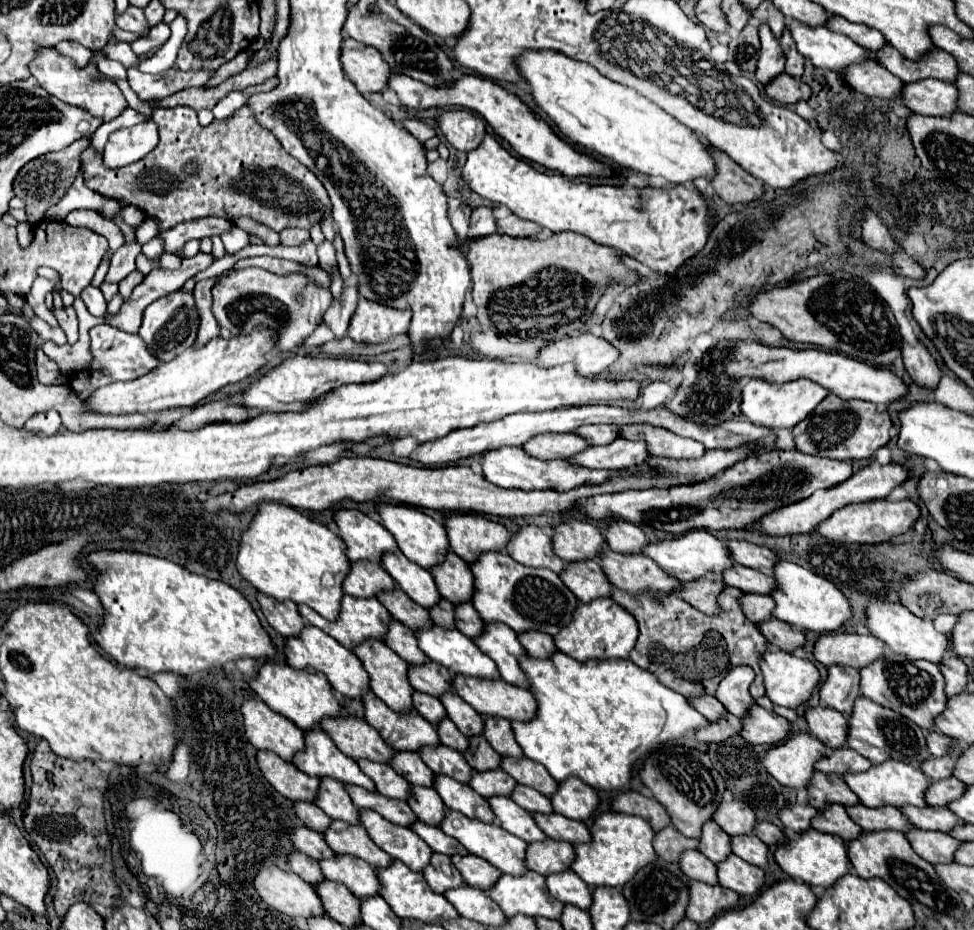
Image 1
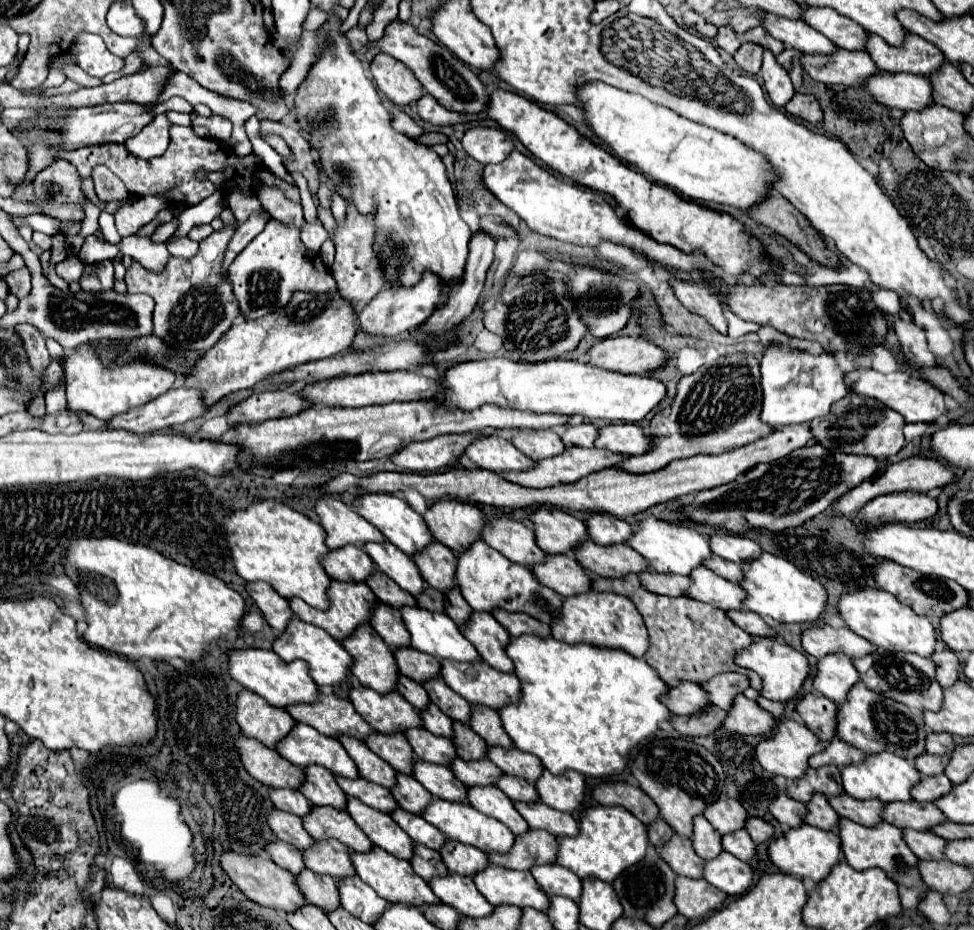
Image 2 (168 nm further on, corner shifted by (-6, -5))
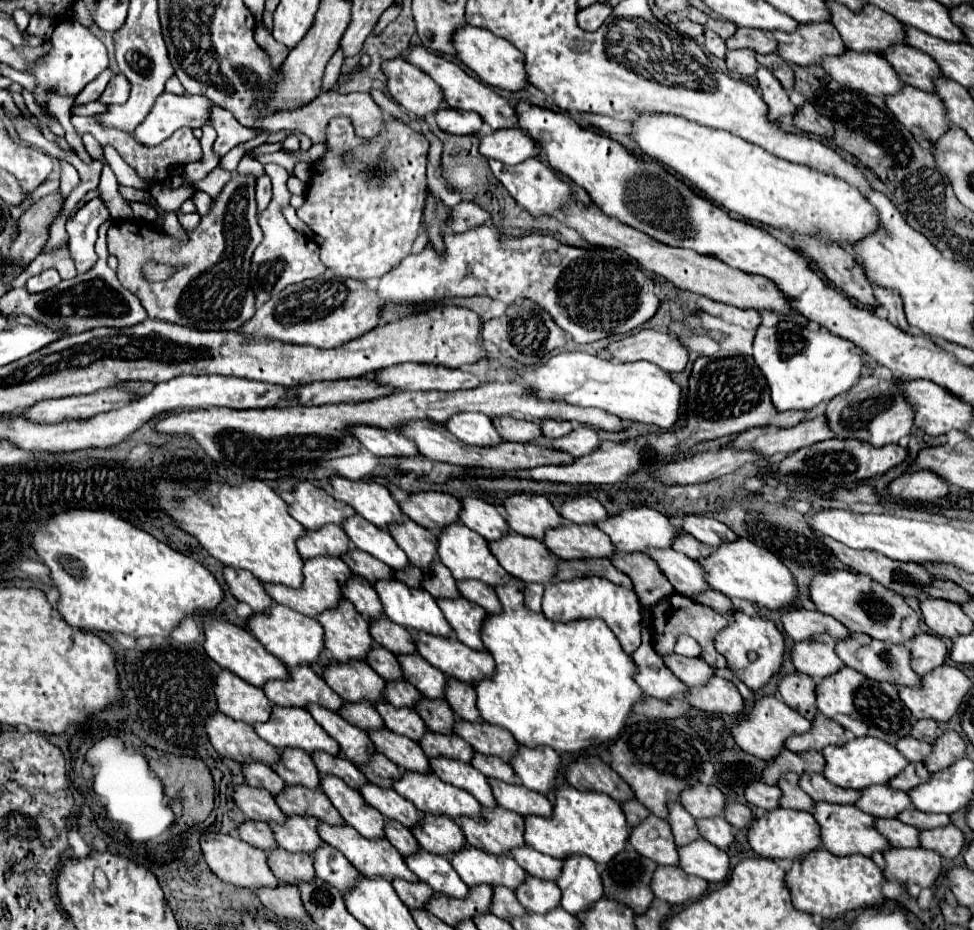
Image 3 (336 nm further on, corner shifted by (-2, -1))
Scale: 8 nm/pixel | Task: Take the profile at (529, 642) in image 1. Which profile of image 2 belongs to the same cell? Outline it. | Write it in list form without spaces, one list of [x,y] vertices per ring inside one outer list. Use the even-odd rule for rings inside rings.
[[[496,609],[492,613],[496,617],[496,621],[510,631],[512,637],[520,637],[520,635],[534,635],[534,637],[550,637],[552,631],[548,629],[548,625],[542,625],[540,621],[524,615],[524,613],[508,613],[502,609]]]

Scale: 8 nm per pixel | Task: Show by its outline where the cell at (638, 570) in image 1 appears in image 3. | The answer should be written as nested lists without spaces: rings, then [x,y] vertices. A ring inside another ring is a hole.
[[[564,523],[562,529],[548,529],[544,535],[544,545],[560,559],[608,559],[614,553],[612,541],[596,525]]]

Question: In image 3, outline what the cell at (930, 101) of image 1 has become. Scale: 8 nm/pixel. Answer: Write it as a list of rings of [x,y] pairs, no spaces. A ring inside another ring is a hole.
[[[852,53],[822,57],[820,67],[840,85],[864,91],[870,95],[892,95],[902,89],[902,81],[892,69],[892,65],[882,57],[872,57],[870,53]]]

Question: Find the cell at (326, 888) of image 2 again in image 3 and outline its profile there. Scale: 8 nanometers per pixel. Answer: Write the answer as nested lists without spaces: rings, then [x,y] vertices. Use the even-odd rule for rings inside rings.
[[[276,847],[268,853],[268,865],[278,881],[296,883],[296,881],[310,881],[314,873],[312,857],[306,853],[288,853],[286,849]]]

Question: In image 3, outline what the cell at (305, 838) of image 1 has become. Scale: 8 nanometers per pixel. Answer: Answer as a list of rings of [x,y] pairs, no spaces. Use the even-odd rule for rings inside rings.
[[[240,783],[232,791],[232,801],[236,801],[236,805],[242,809],[242,813],[254,821],[260,819],[264,823],[270,823],[270,821],[284,823],[284,819],[286,819],[286,815],[276,805],[274,797],[270,793],[264,793],[264,789],[252,789],[246,783]]]

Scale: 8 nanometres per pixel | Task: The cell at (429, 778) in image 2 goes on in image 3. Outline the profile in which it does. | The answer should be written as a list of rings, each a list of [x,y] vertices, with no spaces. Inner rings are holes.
[[[388,727],[372,731],[372,733],[368,733],[368,737],[374,743],[376,751],[384,753],[400,769],[406,769],[406,771],[412,769],[412,771],[420,771],[420,773],[430,771],[428,757],[424,755],[424,751],[420,749],[420,745],[416,741],[410,741],[404,735],[392,733]]]

